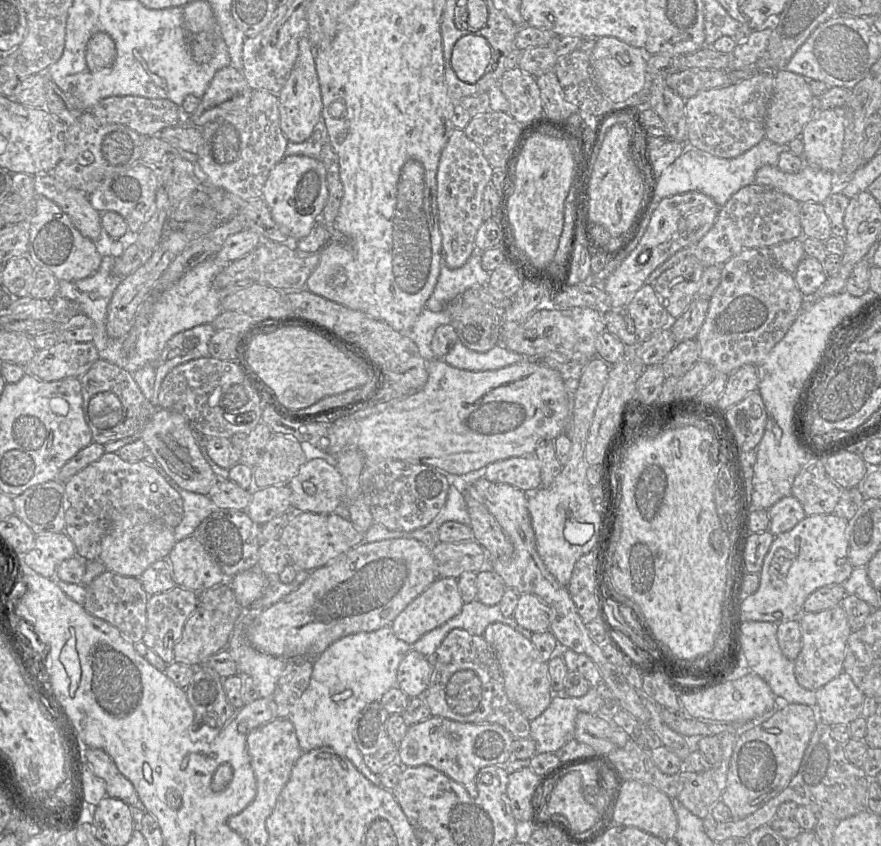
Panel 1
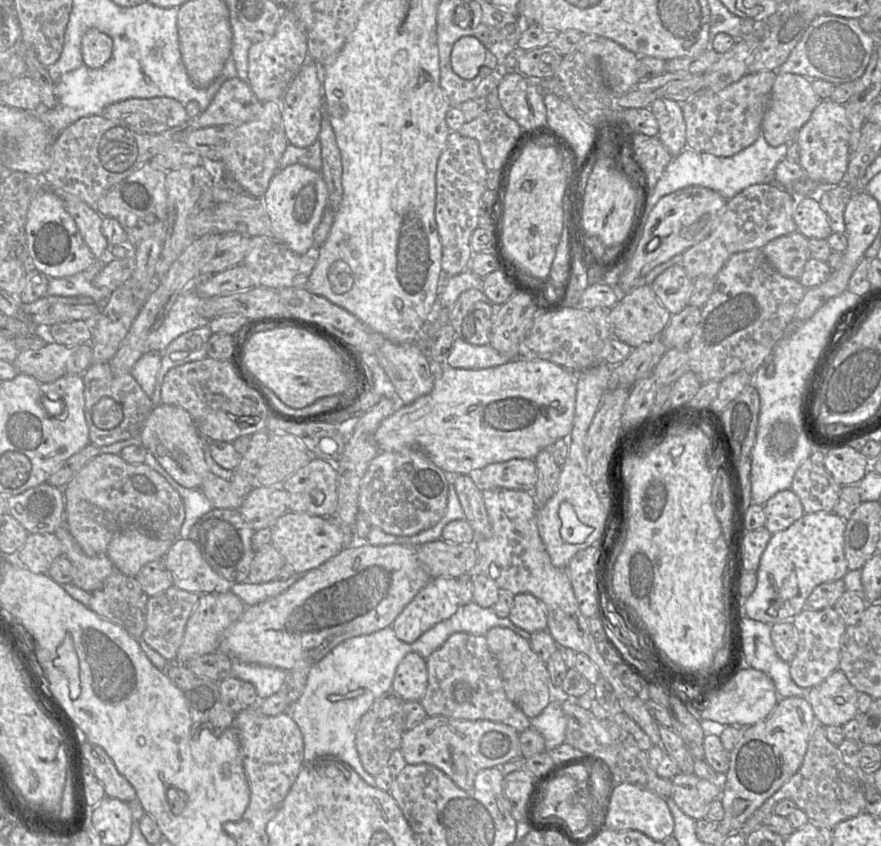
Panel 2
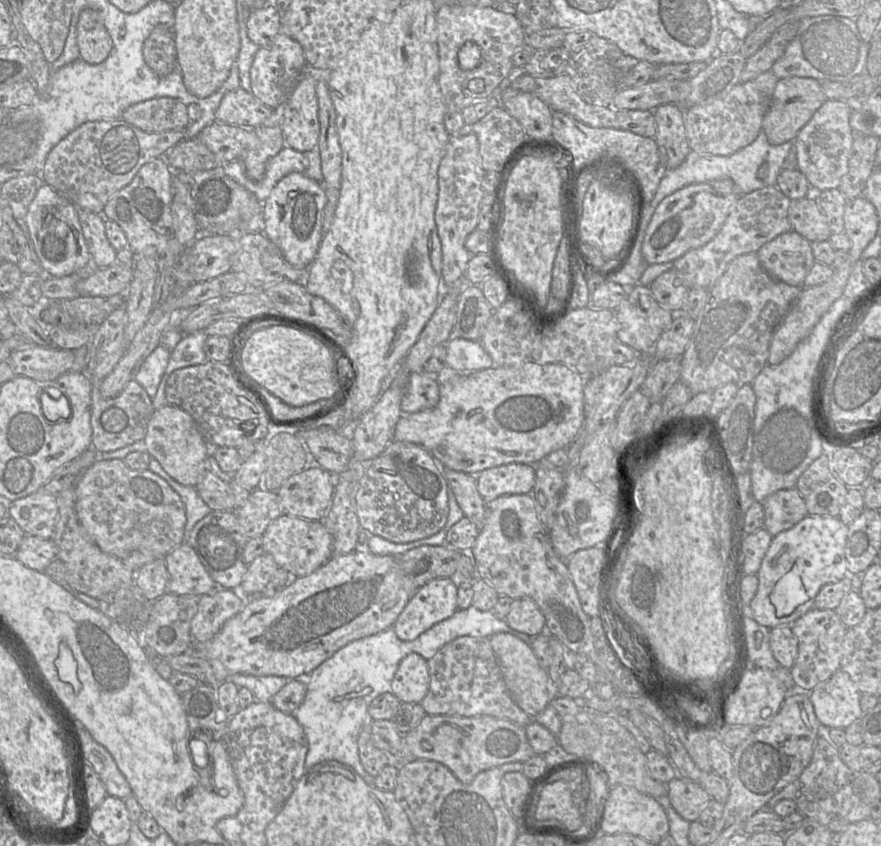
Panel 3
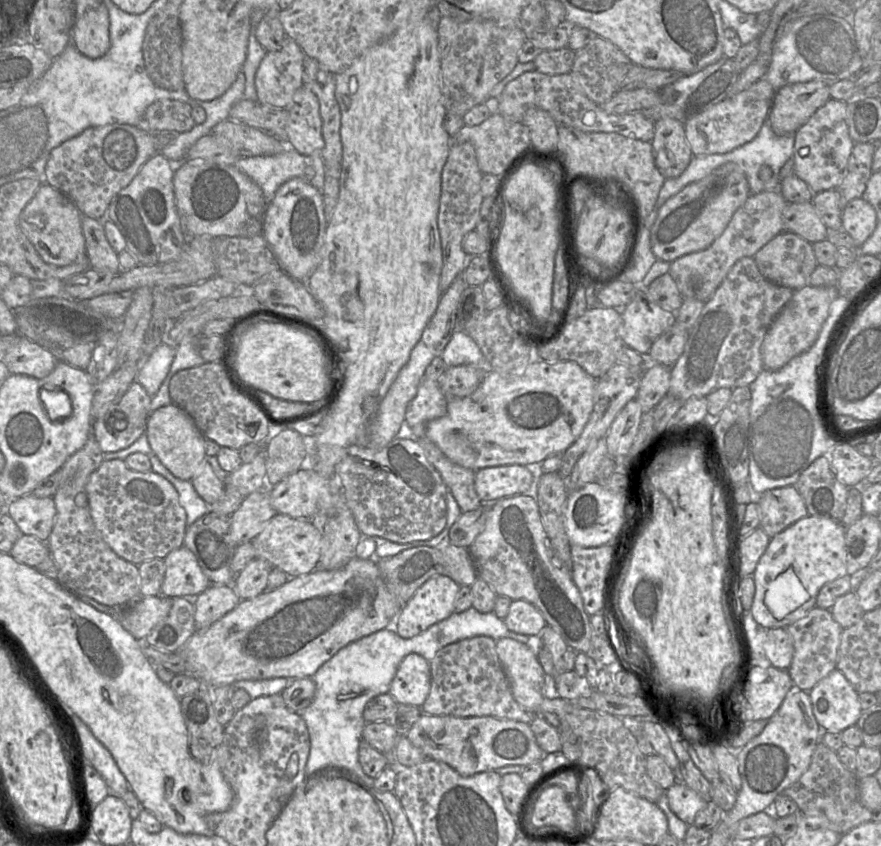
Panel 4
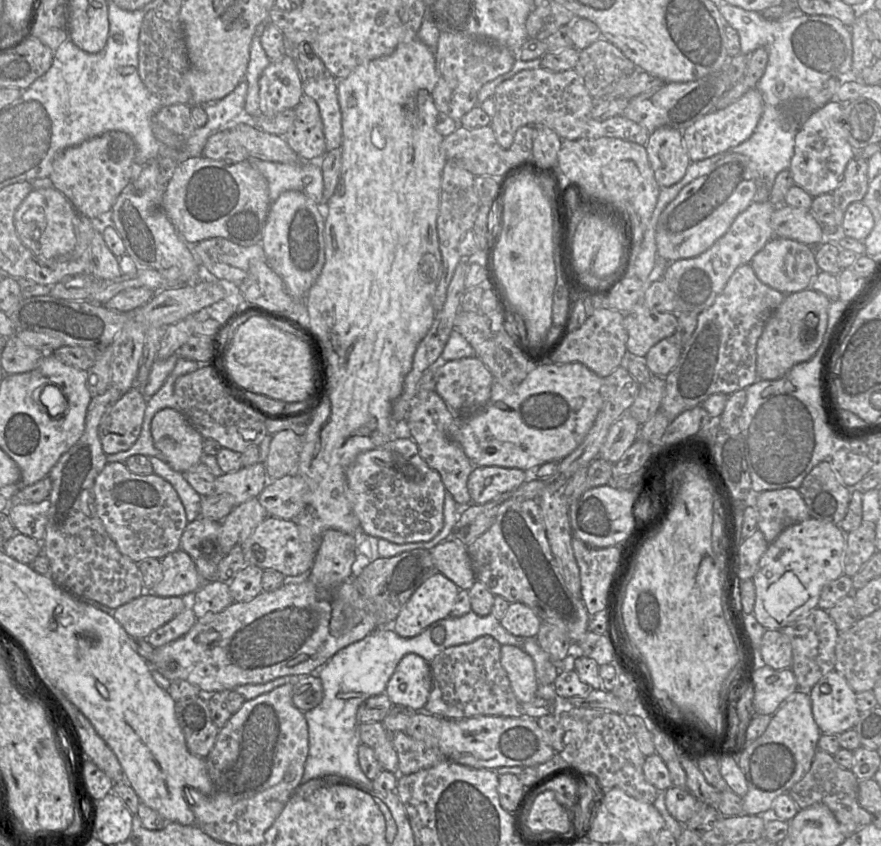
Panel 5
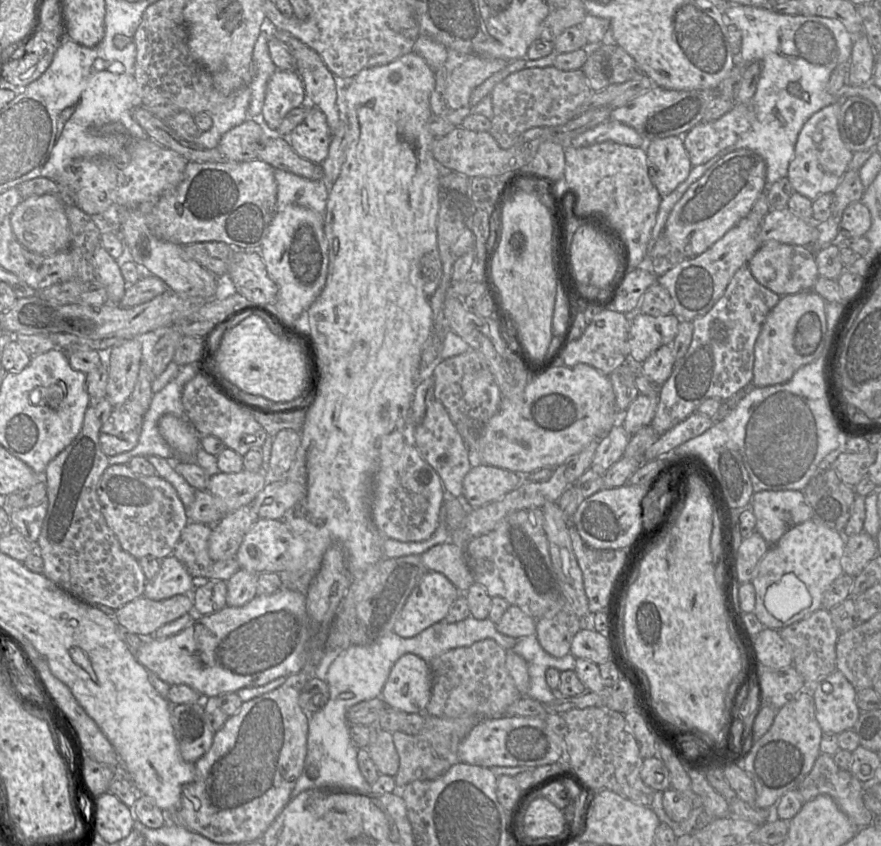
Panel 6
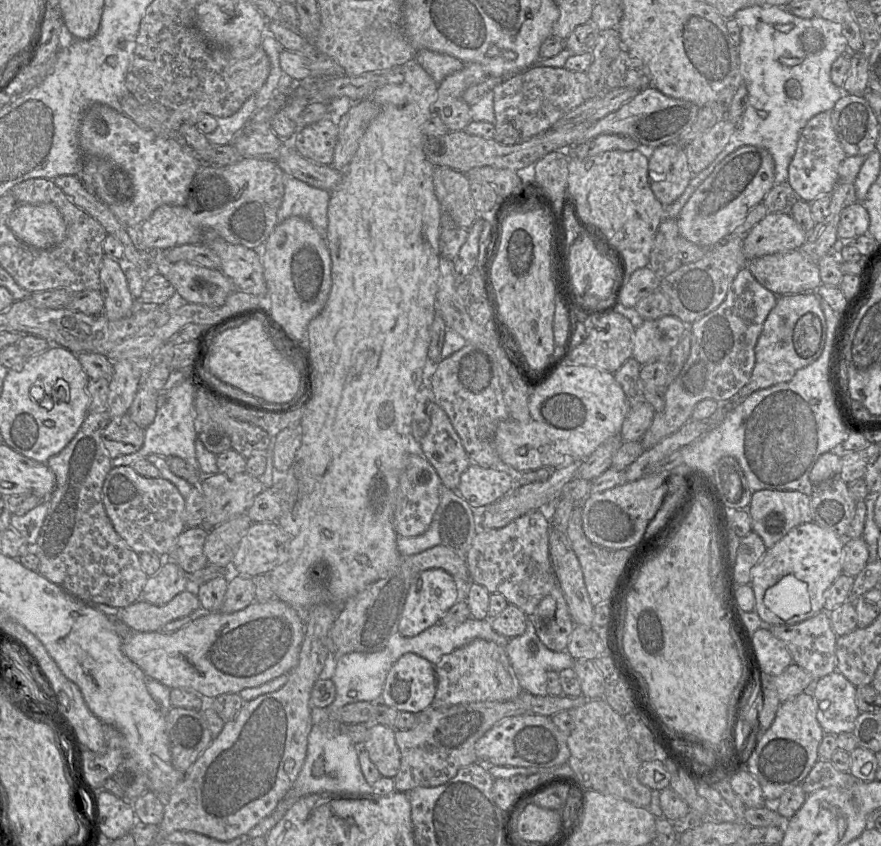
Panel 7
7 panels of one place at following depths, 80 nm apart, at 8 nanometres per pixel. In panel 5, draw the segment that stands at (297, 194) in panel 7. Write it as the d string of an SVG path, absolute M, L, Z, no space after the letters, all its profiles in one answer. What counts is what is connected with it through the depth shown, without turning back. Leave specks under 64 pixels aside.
M250 157L247 161L267 179L271 202L284 191L298 190L303 191L319 205L325 204L323 175L319 161L288 164Z

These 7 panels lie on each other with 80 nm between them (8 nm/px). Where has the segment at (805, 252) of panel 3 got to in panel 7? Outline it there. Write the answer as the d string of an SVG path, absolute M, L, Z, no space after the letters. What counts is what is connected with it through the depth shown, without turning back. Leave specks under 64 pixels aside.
M800 249L755 258L747 267L776 296L815 292L822 284L818 263L808 260Z

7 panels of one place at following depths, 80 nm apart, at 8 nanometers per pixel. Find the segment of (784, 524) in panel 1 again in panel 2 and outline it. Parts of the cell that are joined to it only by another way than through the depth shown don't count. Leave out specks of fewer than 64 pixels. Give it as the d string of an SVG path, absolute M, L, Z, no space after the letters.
M790 488L779 491L764 504L765 527L771 534L787 529L804 514L798 495Z

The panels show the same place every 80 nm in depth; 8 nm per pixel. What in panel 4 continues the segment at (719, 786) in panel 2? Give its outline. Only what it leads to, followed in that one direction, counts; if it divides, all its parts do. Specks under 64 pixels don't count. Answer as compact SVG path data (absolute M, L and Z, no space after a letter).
M681 781L665 790L665 795L672 812L687 825L693 824L696 814L706 806L707 801L711 801L704 800Z

